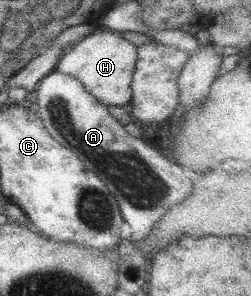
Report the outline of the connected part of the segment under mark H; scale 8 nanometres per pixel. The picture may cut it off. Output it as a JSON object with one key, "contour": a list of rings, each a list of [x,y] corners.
{"contour":[[[94,28],[86,37],[78,41],[68,53],[61,54],[56,62],[55,70],[75,77],[83,85],[86,93],[90,93],[105,106],[129,105],[131,99],[131,77],[134,73],[137,58],[137,47],[120,37],[119,32],[102,28]]]}

